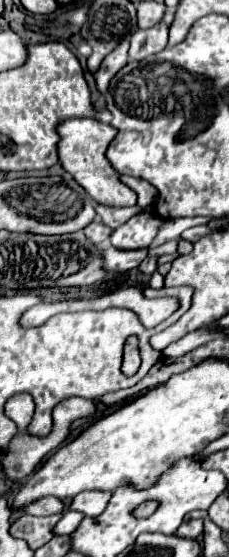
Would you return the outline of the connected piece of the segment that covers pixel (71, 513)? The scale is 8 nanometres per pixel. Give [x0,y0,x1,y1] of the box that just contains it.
[56,510,84,536]

